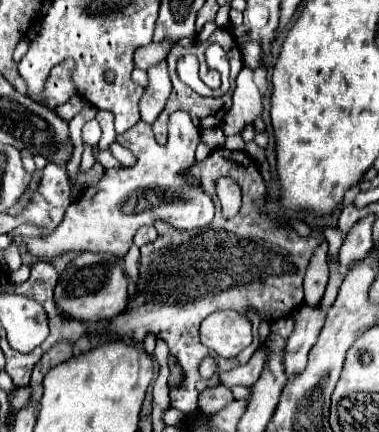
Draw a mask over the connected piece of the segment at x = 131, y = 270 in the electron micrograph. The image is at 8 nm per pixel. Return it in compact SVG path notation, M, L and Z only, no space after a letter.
M133 244L124 258L125 270L130 275L134 284L138 281L140 267L140 249Z

